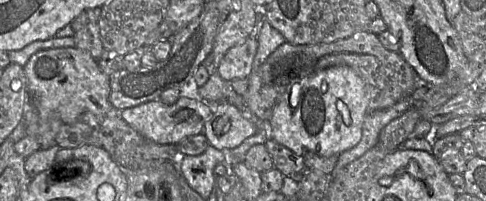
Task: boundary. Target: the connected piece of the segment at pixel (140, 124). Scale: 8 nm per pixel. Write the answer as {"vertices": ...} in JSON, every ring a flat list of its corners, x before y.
{"vertices":[[181,96,172,105,156,100,123,109,120,113,123,120,147,140,176,145,189,136,203,133,205,123,212,115,212,105,202,99]]}

